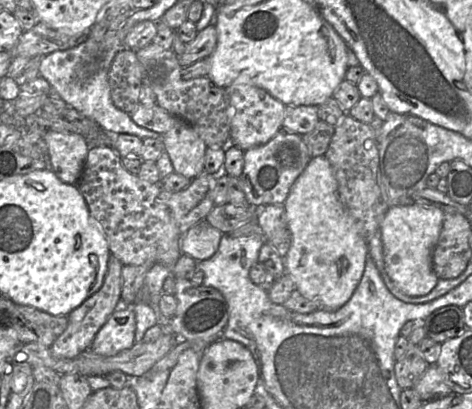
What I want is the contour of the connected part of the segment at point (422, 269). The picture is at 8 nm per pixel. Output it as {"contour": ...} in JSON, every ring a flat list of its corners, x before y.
{"contour":[[395,205,389,207,380,224,385,270,393,283,408,296,425,296,438,283,432,256,442,230,444,214,443,209,436,205]]}

